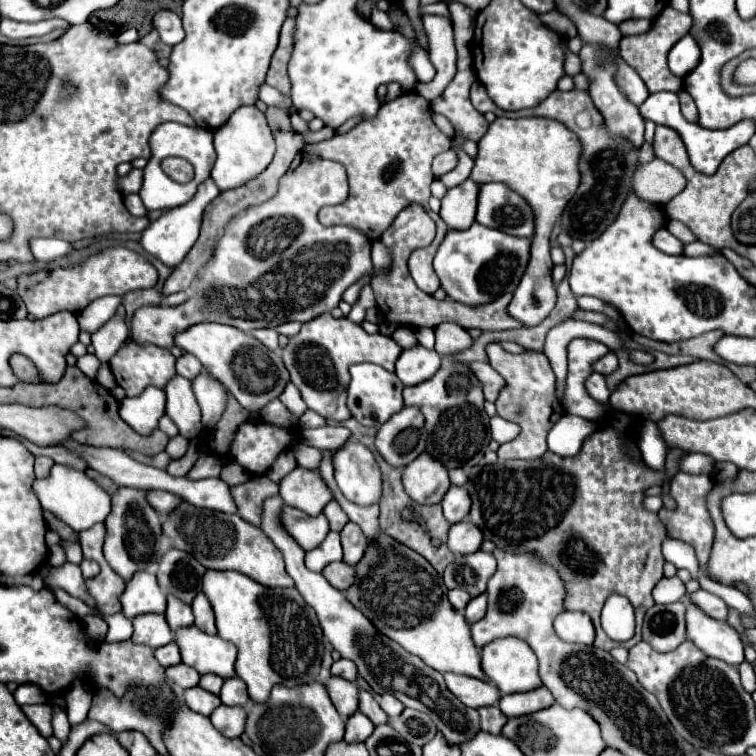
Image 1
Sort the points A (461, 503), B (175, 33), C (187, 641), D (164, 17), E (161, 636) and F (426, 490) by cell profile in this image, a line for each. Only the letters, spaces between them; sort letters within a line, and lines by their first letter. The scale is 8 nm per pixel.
A
B D
C
E
F

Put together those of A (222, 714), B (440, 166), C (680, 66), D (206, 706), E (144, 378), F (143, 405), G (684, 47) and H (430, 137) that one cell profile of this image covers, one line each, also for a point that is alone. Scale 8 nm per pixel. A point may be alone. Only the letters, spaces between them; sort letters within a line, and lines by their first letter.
A
B
C G
D
E
F
H

